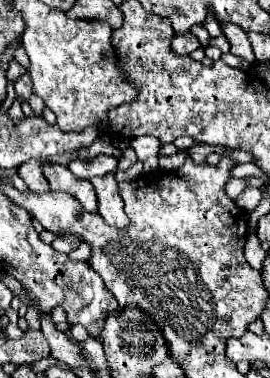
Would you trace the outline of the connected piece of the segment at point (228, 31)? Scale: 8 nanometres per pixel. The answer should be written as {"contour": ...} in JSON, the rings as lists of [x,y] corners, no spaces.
{"contour":[[[220,24],[224,36],[228,38],[230,42],[230,52],[236,54],[236,56],[242,56],[244,60],[248,60],[250,64],[254,62],[254,52],[252,52],[252,44],[246,36],[246,32],[242,28],[238,28],[236,24]]]}

